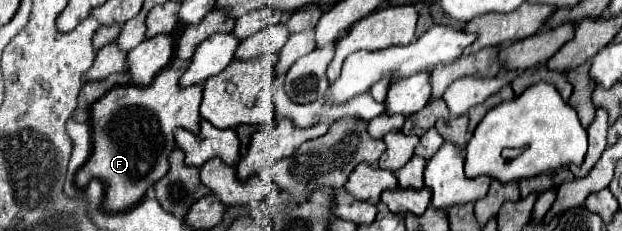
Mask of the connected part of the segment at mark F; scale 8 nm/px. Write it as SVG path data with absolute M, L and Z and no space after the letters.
M187 65L163 69L151 85L117 85L93 105L93 153L75 177L79 187L91 179L101 179L107 185L105 209L131 209L137 205L149 187L169 171L169 153L175 149L173 131L177 127L199 133L199 105L203 85L183 87L179 83Z

